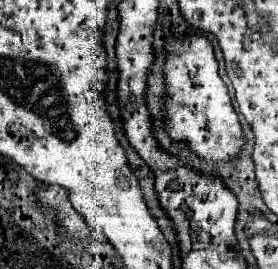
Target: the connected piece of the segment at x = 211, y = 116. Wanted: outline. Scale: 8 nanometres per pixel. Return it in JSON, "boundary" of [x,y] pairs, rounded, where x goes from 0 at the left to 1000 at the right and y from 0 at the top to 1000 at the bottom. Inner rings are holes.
{"boundary":[[[683,134],[669,149],[612,149],[597,164],[604,223],[597,275],[597,476],[626,520],[669,520],[676,543],[770,610],[827,610],[871,520],[871,476],[856,424],[842,416],[820,357],[820,327],[784,283],[784,230],[770,216],[763,164],[734,134]]]}

